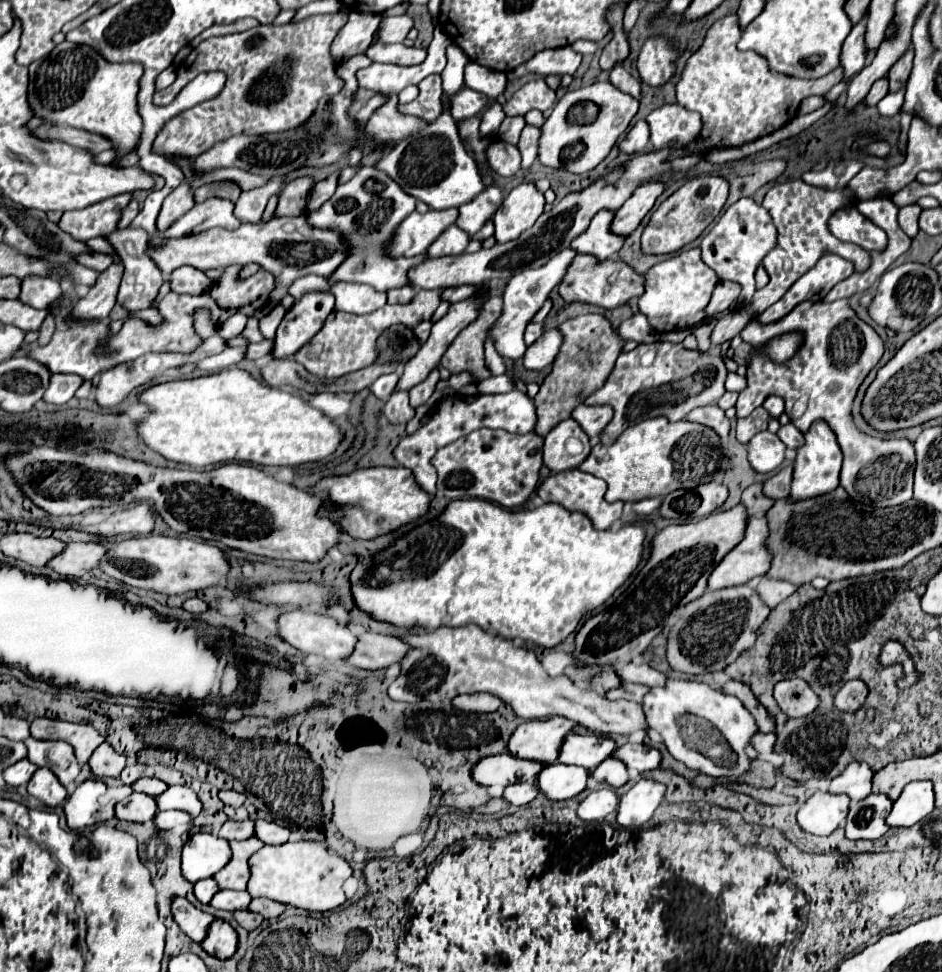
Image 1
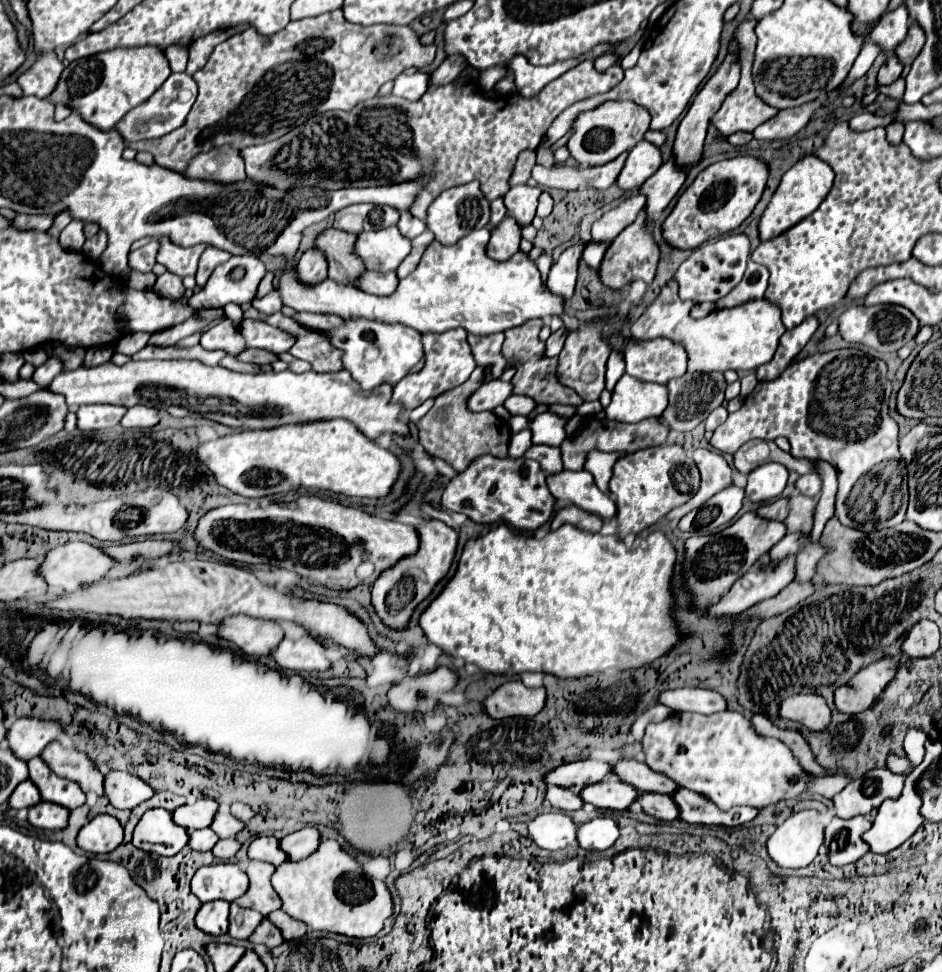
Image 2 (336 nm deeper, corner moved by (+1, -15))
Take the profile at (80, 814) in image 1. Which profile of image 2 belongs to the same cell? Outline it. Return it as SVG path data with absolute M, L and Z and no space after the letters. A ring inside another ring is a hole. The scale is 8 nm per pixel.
M100 814L82 826L78 834L78 846L92 854L108 854L122 842L122 826L116 818Z

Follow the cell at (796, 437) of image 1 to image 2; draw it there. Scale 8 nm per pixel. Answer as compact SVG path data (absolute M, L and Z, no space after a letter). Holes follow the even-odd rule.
M818 474L800 476L796 482L796 490L804 496L816 496L816 494L820 494L820 488L822 488L822 480Z

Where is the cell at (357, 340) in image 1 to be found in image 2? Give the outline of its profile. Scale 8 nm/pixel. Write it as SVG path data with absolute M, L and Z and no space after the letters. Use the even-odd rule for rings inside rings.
M254 306L244 310L244 318L252 318L252 320L264 320L272 326L278 326L286 332L292 332L296 336L296 344L292 346L290 354L306 360L312 364L314 372L336 372L342 370L342 354L340 350L336 350L332 344L328 344L328 338L322 332L316 330L308 330L296 322L292 322L292 318L284 316L282 312L274 312L270 316L260 314Z

